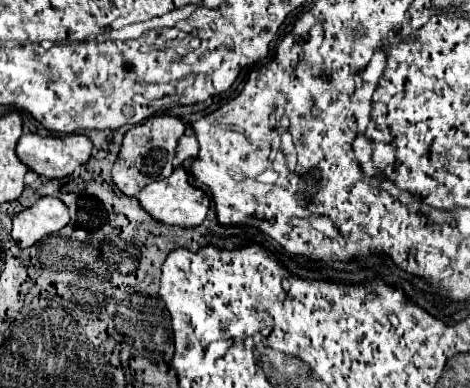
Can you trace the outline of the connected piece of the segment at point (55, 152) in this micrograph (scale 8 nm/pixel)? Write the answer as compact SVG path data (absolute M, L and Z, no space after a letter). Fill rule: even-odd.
M24 134L18 140L18 158L34 172L46 178L66 178L78 166L88 162L92 142L86 134L38 136Z

